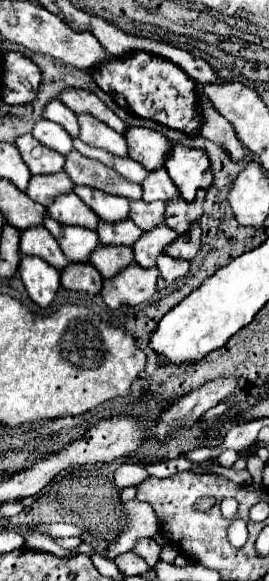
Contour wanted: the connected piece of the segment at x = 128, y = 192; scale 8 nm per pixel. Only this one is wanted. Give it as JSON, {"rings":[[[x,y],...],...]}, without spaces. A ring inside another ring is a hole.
{"rings":[[[70,150],[66,154],[64,172],[70,176],[70,180],[74,184],[84,184],[84,186],[92,186],[92,188],[98,188],[98,190],[104,190],[110,194],[120,194],[128,200],[142,198],[140,184],[134,184],[134,182],[122,178],[120,174],[116,174],[116,170],[104,166],[98,160],[82,156],[78,150]]]}

